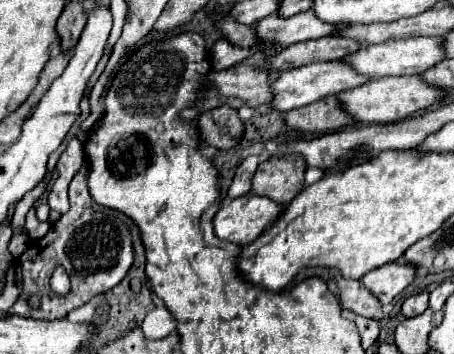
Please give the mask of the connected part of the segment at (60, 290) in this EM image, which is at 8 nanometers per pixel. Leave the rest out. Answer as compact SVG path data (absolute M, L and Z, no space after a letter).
M58 265L56 271L54 271L54 275L52 275L52 279L50 279L50 287L54 289L54 293L64 295L64 293L68 293L68 285L70 285L70 279L64 273L64 269Z

